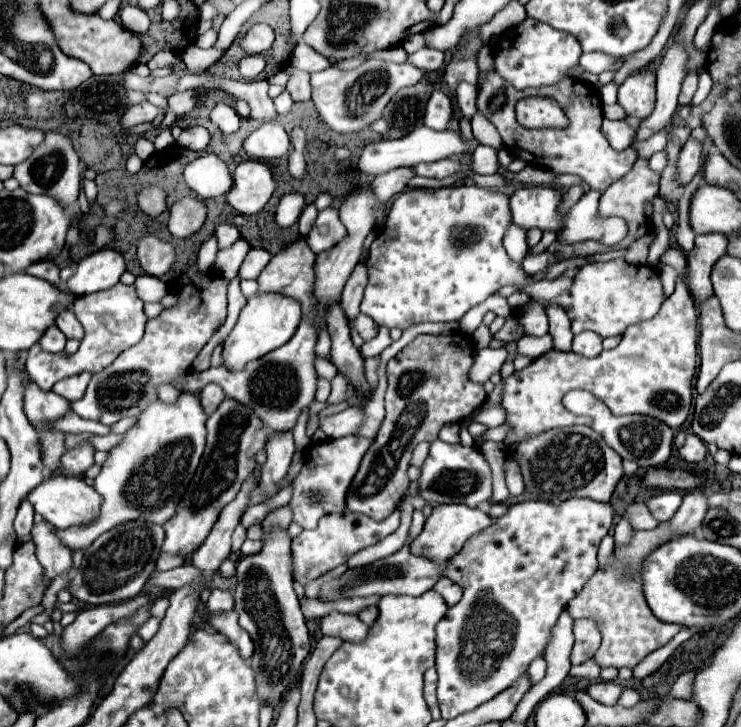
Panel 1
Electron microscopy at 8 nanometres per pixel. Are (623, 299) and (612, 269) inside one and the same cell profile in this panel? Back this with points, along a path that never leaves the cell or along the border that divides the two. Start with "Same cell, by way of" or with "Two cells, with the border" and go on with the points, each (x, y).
Same cell, by way of (617, 284)

